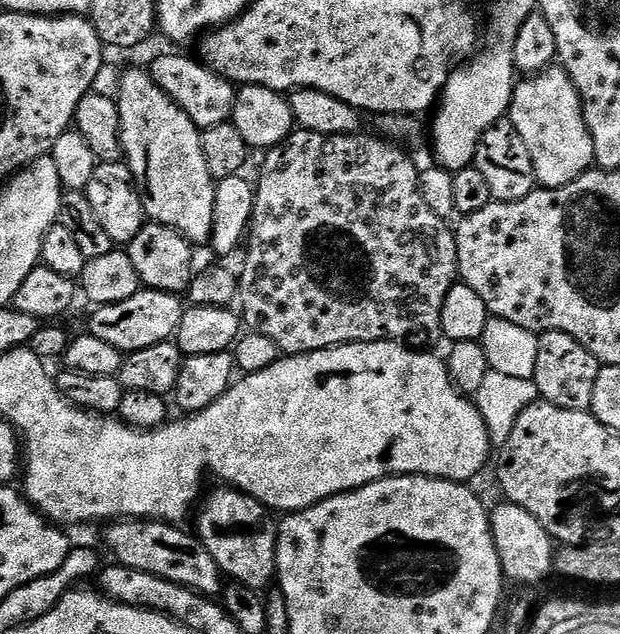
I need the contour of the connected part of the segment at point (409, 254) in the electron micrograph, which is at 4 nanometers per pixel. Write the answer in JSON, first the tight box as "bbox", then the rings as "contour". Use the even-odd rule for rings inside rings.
{"bbox":[238,130,459,356],"contour":[[[295,130],[283,144],[277,144],[265,153],[262,177],[256,180],[254,189],[254,216],[250,220],[248,243],[244,248],[246,261],[243,262],[242,268],[240,267],[238,300],[240,305],[242,304],[241,323],[249,331],[264,334],[264,338],[272,338],[279,353],[299,356],[316,350],[335,348],[338,344],[371,344],[381,340],[402,342],[407,339],[405,336],[410,336],[421,328],[426,332],[437,333],[442,327],[440,314],[444,310],[444,298],[448,298],[448,290],[452,290],[452,286],[459,279],[455,229],[447,221],[432,214],[431,208],[425,204],[418,181],[420,168],[410,161],[409,154],[401,152],[397,143],[381,135],[362,135],[325,136]]]}

